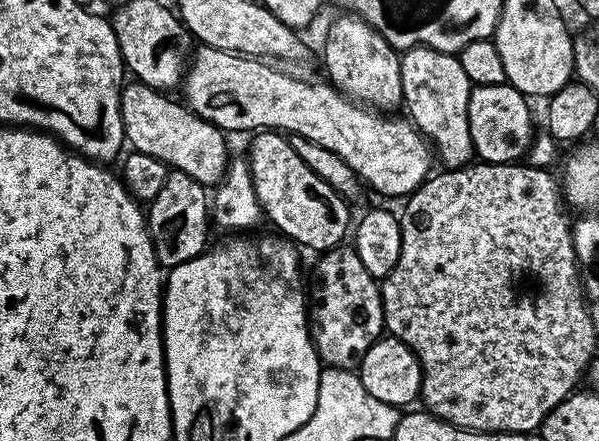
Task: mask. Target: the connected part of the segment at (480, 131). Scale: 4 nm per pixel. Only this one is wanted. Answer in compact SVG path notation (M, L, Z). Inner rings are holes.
M509 84L500 86L474 86L468 100L468 128L472 132L472 144L475 155L484 162L518 162L529 151L531 141L536 133L532 106L527 95Z

